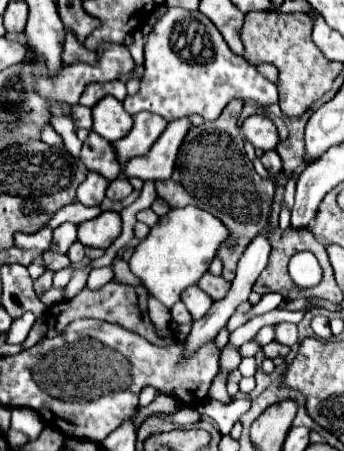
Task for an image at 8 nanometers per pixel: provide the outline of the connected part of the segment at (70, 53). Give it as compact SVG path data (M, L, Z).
M65 29L65 47L63 47L61 59L63 59L63 63L73 63L73 61L97 63L97 53L93 53L81 41L77 41L77 37L71 29Z

